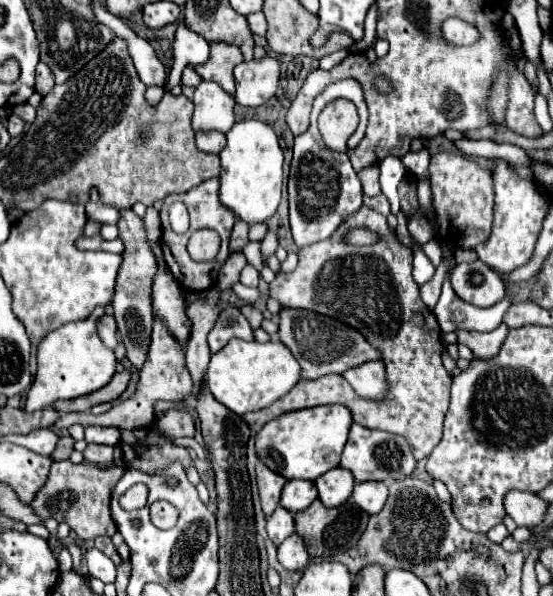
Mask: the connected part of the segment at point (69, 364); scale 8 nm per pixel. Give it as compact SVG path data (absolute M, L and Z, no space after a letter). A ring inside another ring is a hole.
M91 318L63 324L61 328L49 332L39 344L37 374L27 392L25 410L35 412L39 408L51 406L61 398L77 398L91 394L111 380L111 376L115 374L115 366L115 354L113 350L103 346L95 332L95 322Z

